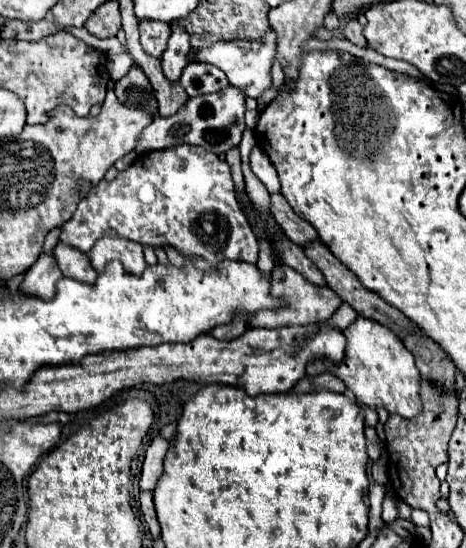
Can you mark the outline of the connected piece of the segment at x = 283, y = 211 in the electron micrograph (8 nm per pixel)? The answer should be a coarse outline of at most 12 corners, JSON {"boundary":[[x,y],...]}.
{"boundary":[[279,193],[271,211],[293,243],[305,247],[319,239]]}

